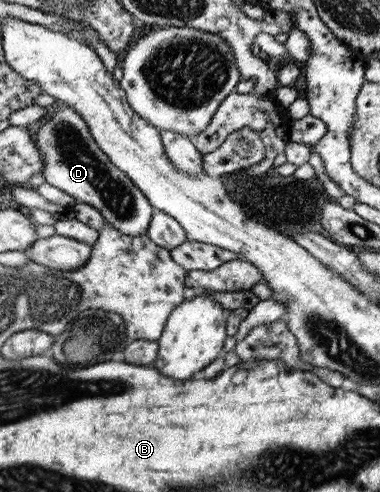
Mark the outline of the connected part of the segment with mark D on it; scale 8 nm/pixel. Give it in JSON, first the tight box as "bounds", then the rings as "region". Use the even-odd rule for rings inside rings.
{"bounds":[32,104,153,236],"region":[[[65,104],[45,119],[32,135],[40,152],[40,173],[45,182],[57,187],[79,203],[85,203],[101,213],[107,224],[128,236],[141,235],[148,228],[153,209],[147,198],[118,170],[109,158],[97,147],[81,116]]]}

